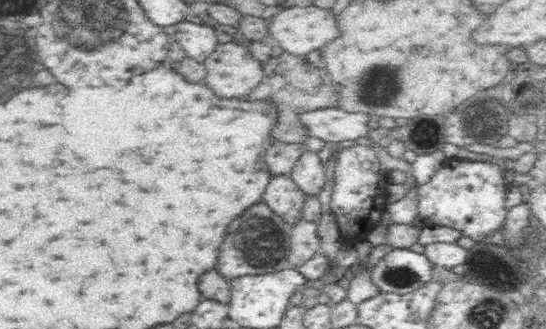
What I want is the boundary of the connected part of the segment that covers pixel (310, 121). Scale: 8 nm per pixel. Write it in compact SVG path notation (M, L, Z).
M337 107L316 109L298 115L298 121L308 133L307 137L320 139L330 146L373 135L373 124L369 124L369 119L373 118L364 113L346 113Z

